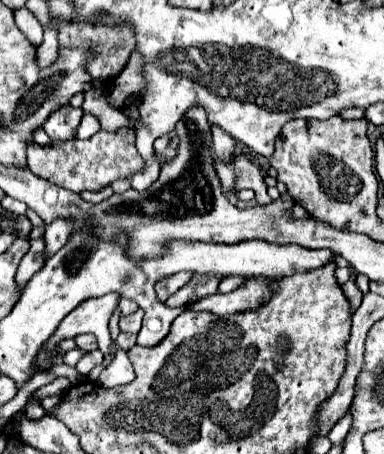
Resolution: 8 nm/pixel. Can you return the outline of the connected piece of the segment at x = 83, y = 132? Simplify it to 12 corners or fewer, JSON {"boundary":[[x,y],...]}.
{"boundary":[[84,114],[79,138],[90,138],[101,126],[96,116]]}

